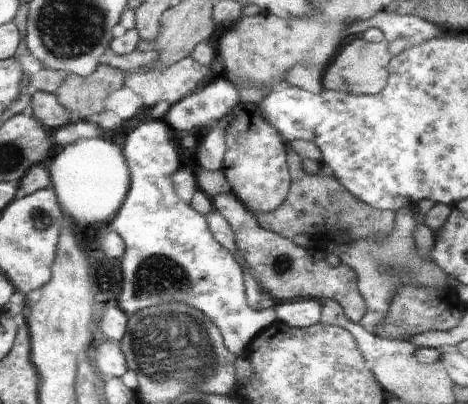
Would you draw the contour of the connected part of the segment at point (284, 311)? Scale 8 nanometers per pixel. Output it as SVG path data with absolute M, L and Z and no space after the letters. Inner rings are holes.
M312 298L278 303L274 309L278 322L282 321L290 327L300 328L312 327L319 323L321 311L321 301Z

